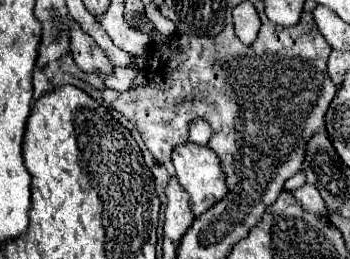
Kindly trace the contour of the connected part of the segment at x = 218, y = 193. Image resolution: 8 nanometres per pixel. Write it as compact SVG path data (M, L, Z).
M194 142L178 144L172 152L172 164L176 168L178 184L190 194L194 216L200 216L202 212L206 212L212 204L216 204L228 192L224 172L220 168L220 160L218 160L216 152L210 150L210 146L198 146Z

